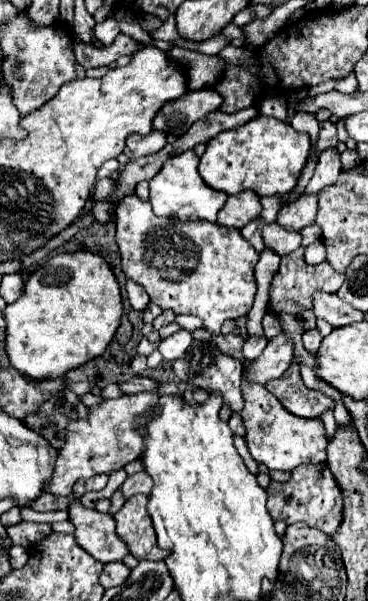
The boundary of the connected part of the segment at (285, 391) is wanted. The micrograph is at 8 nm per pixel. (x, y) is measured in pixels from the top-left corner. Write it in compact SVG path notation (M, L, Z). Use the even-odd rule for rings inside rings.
M299 364L289 366L281 378L271 380L265 388L283 404L285 410L301 418L321 418L325 410L335 408L335 400L331 396L303 384Z

